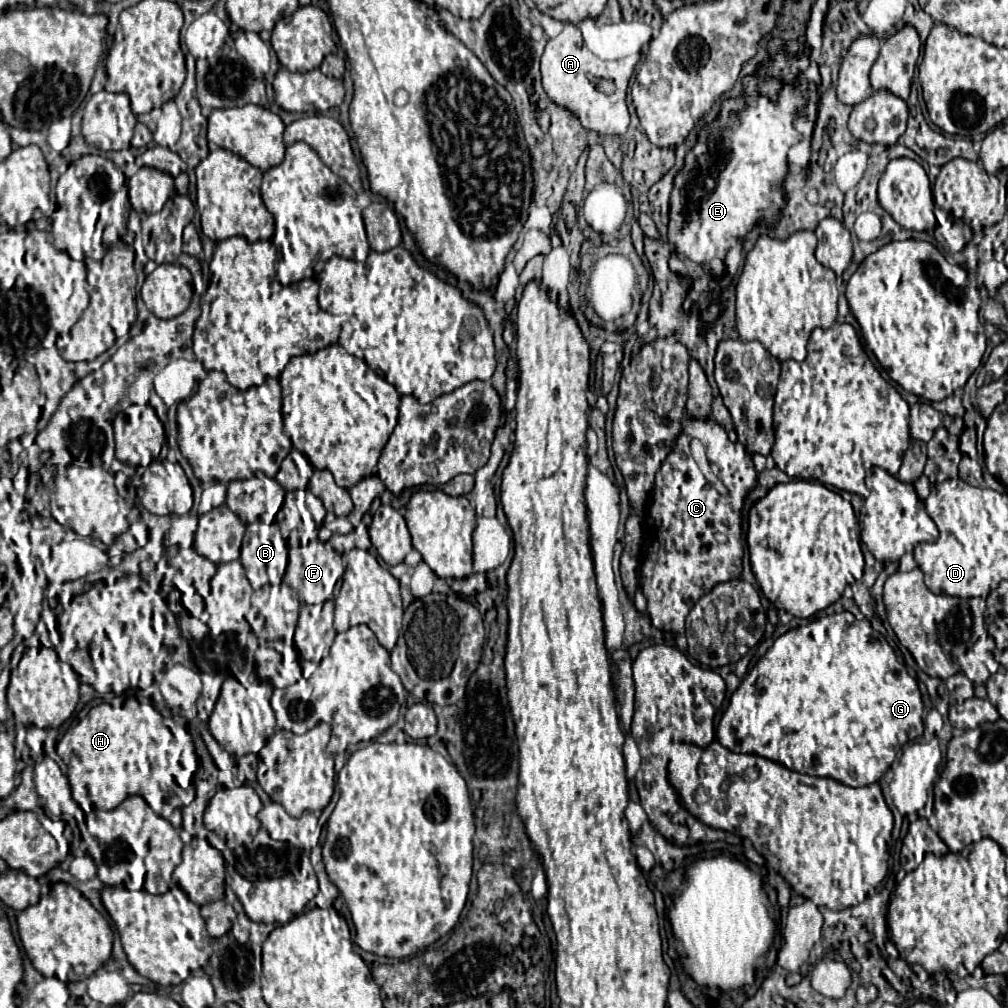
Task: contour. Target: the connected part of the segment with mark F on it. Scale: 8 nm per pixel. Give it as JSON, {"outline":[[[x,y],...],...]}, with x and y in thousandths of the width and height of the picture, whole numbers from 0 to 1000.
{"outline":[[[312,535],[300,543],[288,543],[286,561],[281,575],[287,582],[296,588],[299,599],[320,599],[321,596],[331,594],[331,583],[339,573],[342,561],[339,559],[337,549],[333,549],[326,538]]]}

